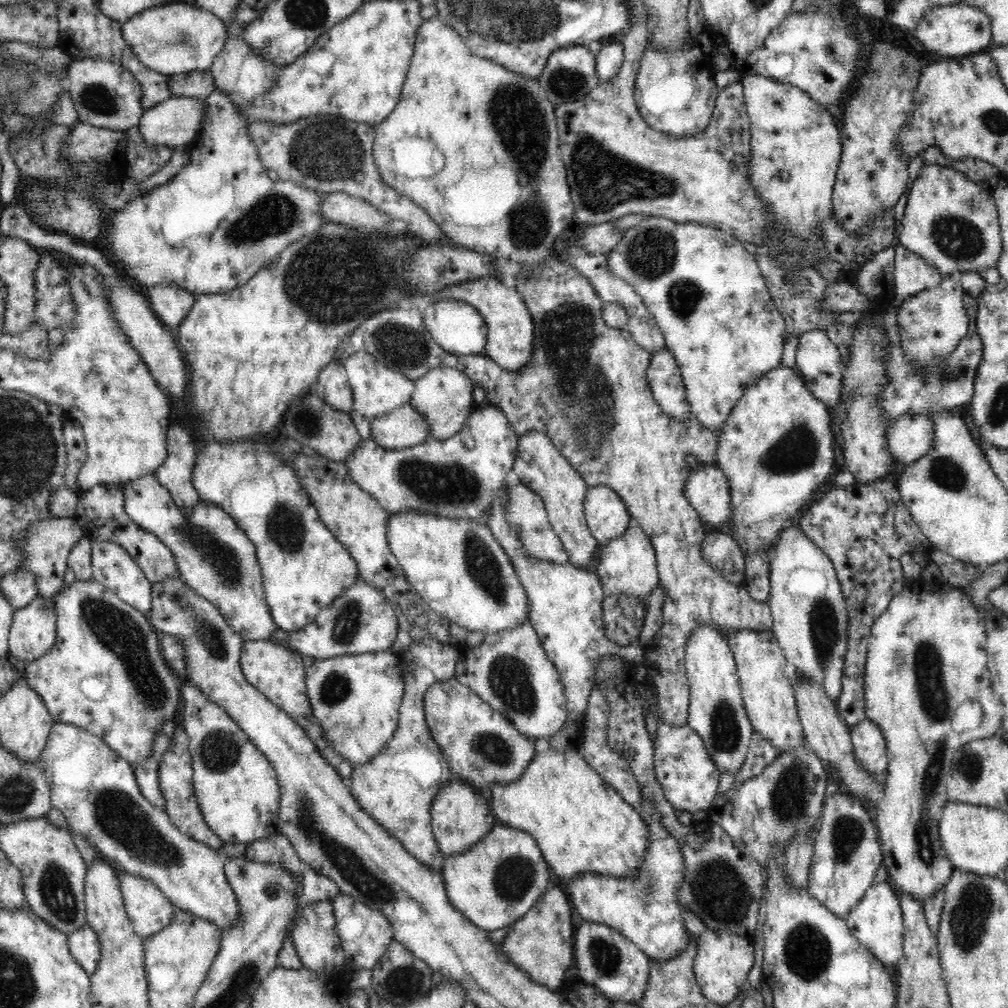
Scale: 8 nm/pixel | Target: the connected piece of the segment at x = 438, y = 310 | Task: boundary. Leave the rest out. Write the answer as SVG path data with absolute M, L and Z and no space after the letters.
M438 299L423 313L425 327L444 352L456 355L484 354L487 341L487 322L477 308L463 300Z

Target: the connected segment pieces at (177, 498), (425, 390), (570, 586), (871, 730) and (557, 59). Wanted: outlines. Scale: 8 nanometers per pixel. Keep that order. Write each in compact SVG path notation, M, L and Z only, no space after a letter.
M172 424L167 432L167 457L156 472L156 478L170 492L177 509L188 518L194 506L202 501L192 482L192 469L197 449L188 432Z
M438 366L428 370L413 383L414 390L408 403L414 410L423 414L429 430L427 440L445 440L458 434L471 414L473 399L479 396L475 382L460 370L450 366Z
M510 483L500 487L498 498L492 502L492 508L488 512L487 527L516 568L516 574L529 600L530 625L536 630L548 658L560 673L560 680L566 693L569 714L565 726L550 737L550 748L556 751L578 751L581 754L583 751L581 738L584 736L582 722L594 690L597 662L604 655L618 653L620 645L612 643L606 637L602 620L605 595L599 578L591 571L573 566L570 562L566 564L538 562L520 545L520 537L511 529L507 520L509 490Z
M866 718L850 728L852 746L862 769L878 777L888 768L886 741L880 727Z
M588 45L560 48L550 54L544 72L537 81L555 107L566 102L576 102L590 94L600 84L596 71L596 56L589 50Z

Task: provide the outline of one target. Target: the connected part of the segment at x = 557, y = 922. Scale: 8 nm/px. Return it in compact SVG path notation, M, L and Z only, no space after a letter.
M558 886L547 888L531 909L512 923L505 939L499 944L499 950L507 960L530 976L532 982L552 991L560 991L566 984L565 973L574 960L572 907L564 890Z

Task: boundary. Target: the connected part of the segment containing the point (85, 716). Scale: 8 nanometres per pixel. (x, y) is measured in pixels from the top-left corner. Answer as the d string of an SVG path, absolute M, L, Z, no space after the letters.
M93 578L90 581L76 579L74 586L62 588L54 597L56 597L55 613L58 620L56 622L56 640L47 653L44 653L35 661L27 662L22 679L28 683L28 686L32 687L32 690L36 691L36 694L40 695L55 723L68 722L83 728L102 738L110 746L111 750L114 750L124 760L131 764L140 764L140 762L145 761L149 756L152 756L154 735L161 731L161 725L165 720L173 718L176 706L178 706L178 700L180 700L180 689L176 685L174 673L165 662L165 658L161 655L160 634L150 625L146 613L140 612L133 606L126 604L126 602L120 600L120 597L116 593L105 588L103 584L100 584Z

